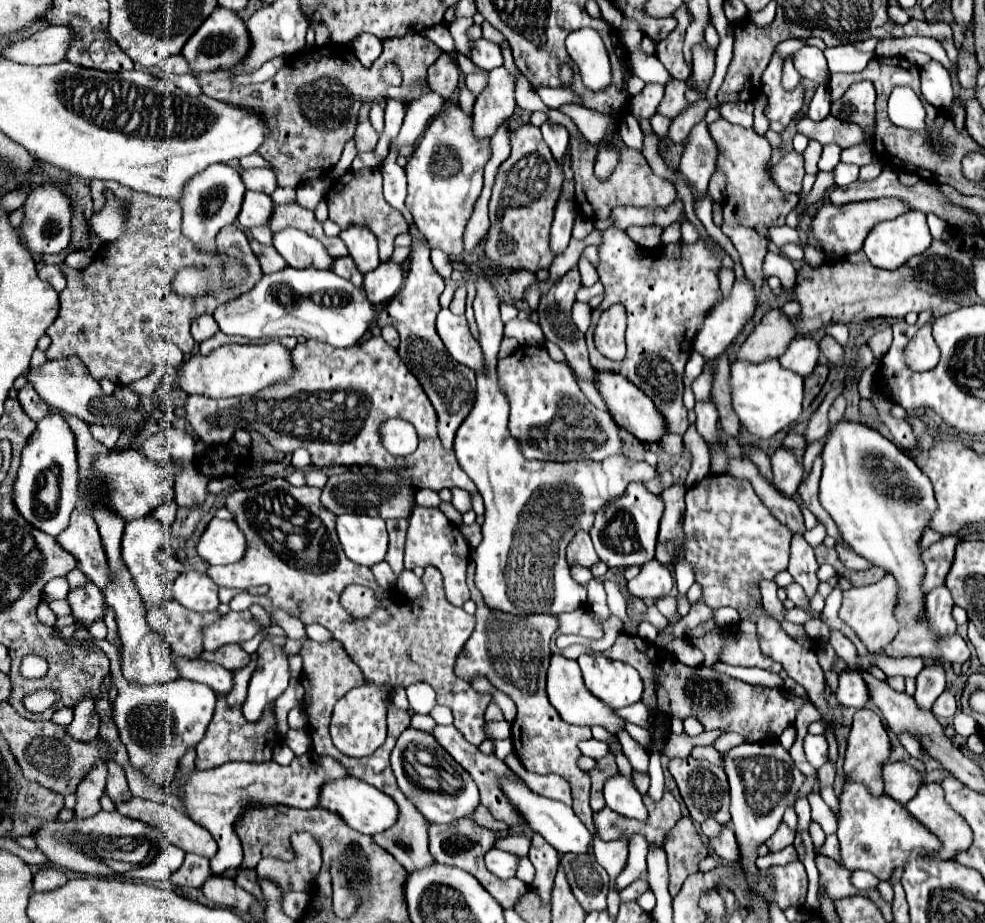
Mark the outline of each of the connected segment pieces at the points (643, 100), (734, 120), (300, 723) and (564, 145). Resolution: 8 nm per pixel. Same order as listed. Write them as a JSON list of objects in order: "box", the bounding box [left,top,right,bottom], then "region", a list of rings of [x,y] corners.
[{"box":[632,83,664,119],"region":[[[648,83],[636,97],[632,97],[632,111],[638,117],[650,119],[656,113],[658,103],[664,97],[664,87],[656,83]]]},{"box":[718,102,753,128],"region":[[[738,102],[738,108],[728,108],[726,104],[722,104],[718,108],[721,117],[732,124],[742,125],[745,128],[753,127],[753,103],[748,102]]]},{"box":[288,705,308,729],"region":[[[302,705],[294,707],[288,713],[288,725],[290,725],[290,729],[304,729],[308,725],[308,715],[306,715],[306,711],[304,711]]]},{"box":[542,121,568,163],"region":[[[546,121],[542,127],[542,137],[546,141],[546,145],[550,147],[552,155],[556,157],[556,161],[564,163],[564,155],[566,155],[566,149],[568,149],[568,131],[564,125],[558,125],[558,123],[552,123],[552,121]]]}]

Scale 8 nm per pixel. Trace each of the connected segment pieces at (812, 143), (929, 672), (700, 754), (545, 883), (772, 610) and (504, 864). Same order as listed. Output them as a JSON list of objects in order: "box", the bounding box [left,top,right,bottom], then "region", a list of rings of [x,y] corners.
[{"box":[802,139,822,174],"region":[[[811,139],[802,154],[804,157],[805,172],[807,174],[815,174],[818,171],[816,163],[820,159],[820,153],[822,153],[822,145],[818,141]]]},{"box":[914,661,946,709],"region":[[[940,661],[936,665],[928,665],[916,677],[916,693],[914,699],[922,709],[930,709],[936,697],[946,689],[946,677]]]},{"box":[690,747,720,765],"region":[[[694,747],[690,753],[694,759],[706,759],[714,765],[720,765],[720,753],[714,747]]]},{"box":[528,837,558,903],"region":[[[532,837],[530,853],[528,859],[532,861],[536,869],[536,879],[532,883],[532,891],[540,895],[544,903],[550,903],[550,893],[552,893],[552,881],[556,877],[558,869],[558,853],[544,841],[544,837]]]},{"box":[760,585,786,621],"region":[[[760,585],[760,591],[762,591],[762,605],[768,611],[768,615],[774,617],[776,621],[786,621],[786,609],[782,601],[776,597],[778,585]]]},{"box":[486,848,518,879],"region":[[[492,848],[486,853],[486,865],[488,865],[488,869],[490,869],[496,877],[500,877],[500,879],[510,879],[510,877],[516,875],[518,855]]]}]

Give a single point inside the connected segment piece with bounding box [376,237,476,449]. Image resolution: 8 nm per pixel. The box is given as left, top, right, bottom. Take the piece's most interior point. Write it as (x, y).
(451, 387)

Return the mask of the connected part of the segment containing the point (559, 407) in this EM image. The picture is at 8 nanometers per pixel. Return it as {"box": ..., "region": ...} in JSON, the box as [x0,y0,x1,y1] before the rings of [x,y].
{"box":[498,345,622,461],"region":[[[520,345],[512,355],[508,355],[506,359],[500,359],[498,361],[498,381],[500,381],[502,393],[508,397],[508,403],[510,403],[508,431],[518,441],[520,451],[526,459],[544,459],[544,461],[594,459],[594,461],[602,461],[610,455],[622,453],[618,425],[614,423],[610,413],[596,409],[586,399],[586,395],[578,387],[568,363],[552,361],[546,347]]]}

